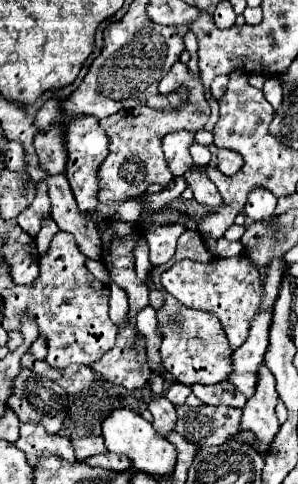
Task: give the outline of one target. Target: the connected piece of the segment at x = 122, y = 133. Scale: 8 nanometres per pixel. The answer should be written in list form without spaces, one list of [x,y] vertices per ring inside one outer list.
[[[176,62],[170,72],[160,81],[158,91],[167,91],[167,94],[186,88],[188,100],[184,106],[170,108],[170,110],[154,110],[148,106],[138,106],[134,110],[126,110],[114,114],[110,118],[100,120],[108,140],[110,140],[110,154],[106,162],[102,162],[98,178],[100,178],[100,192],[98,198],[102,204],[106,202],[122,202],[132,196],[144,194],[150,184],[164,184],[168,186],[174,176],[164,160],[162,152],[162,138],[176,130],[202,130],[206,120],[210,118],[210,106],[204,100],[204,92],[200,86],[200,76],[190,76],[186,64]]]

